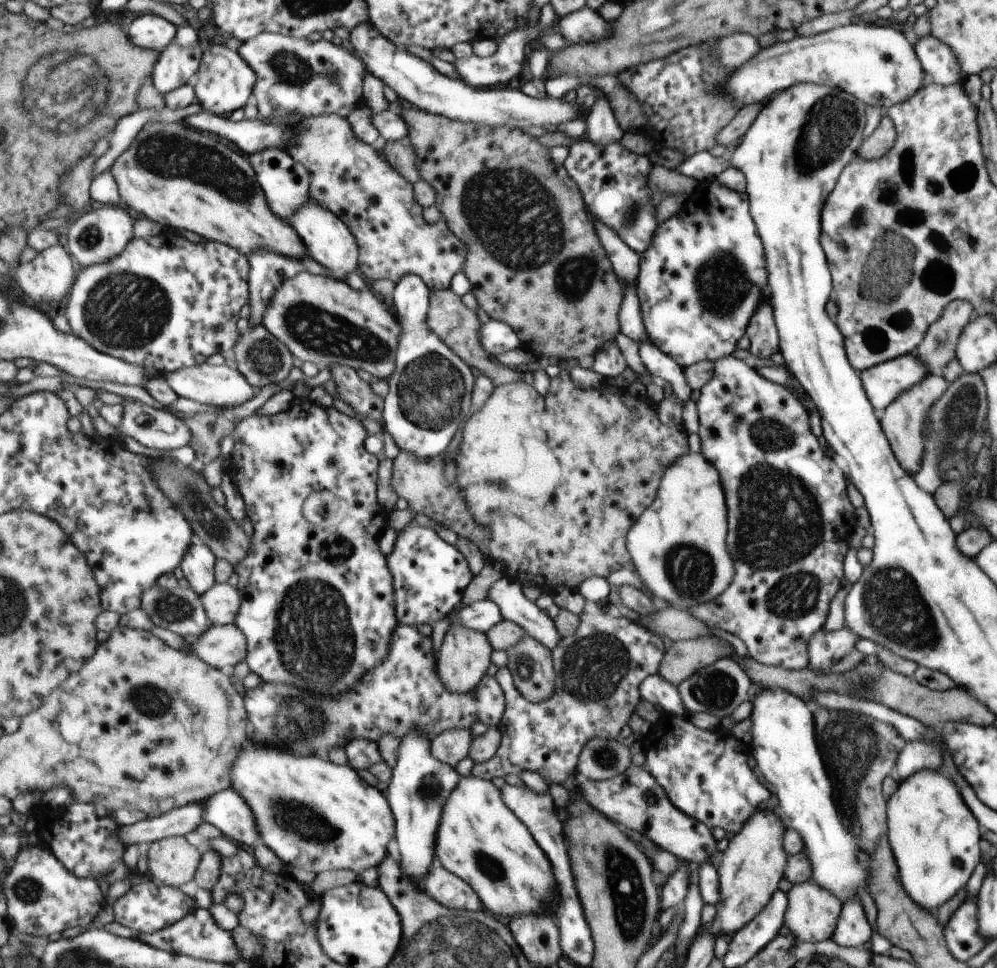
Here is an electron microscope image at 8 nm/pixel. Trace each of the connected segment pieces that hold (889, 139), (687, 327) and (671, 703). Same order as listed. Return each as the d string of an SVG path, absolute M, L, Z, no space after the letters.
M884 113L874 132L862 141L856 155L862 160L878 160L894 146L896 135L894 122Z
M717 179L699 181L688 194L684 208L666 220L666 224L658 226L654 248L641 254L640 274L635 285L644 326L652 344L681 367L702 361L715 362L732 354L738 340L744 336L744 330L748 330L758 302L766 294L764 288L768 288L766 249L754 224L748 194L734 192Z
M660 674L647 676L639 686L639 692L642 700L662 706L664 715L686 715L678 687L664 680Z

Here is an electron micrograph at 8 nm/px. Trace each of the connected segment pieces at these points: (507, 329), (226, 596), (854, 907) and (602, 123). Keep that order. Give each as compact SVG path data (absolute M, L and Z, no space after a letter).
M488 320L486 324L482 323L480 326L480 347L484 351L497 359L500 354L516 350L516 348L523 346L521 337L514 332L514 329L509 324L502 324L502 321Z
M218 583L210 592L202 595L202 602L214 625L229 625L238 620L244 598L239 586Z
M846 900L833 940L843 947L863 947L870 940L872 928L866 922L866 912L860 900Z
M604 93L594 102L584 121L587 124L588 140L598 146L618 142L624 134Z

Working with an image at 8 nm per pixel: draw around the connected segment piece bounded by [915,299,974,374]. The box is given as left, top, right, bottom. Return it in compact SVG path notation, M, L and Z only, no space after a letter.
M953 300L945 308L944 314L929 331L916 349L918 360L926 366L929 374L939 371L956 356L955 350L960 334L968 322L974 319L974 310L966 300Z

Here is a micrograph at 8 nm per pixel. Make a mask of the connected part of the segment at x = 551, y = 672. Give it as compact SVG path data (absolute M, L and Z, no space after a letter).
M526 635L508 652L506 665L513 675L514 684L526 700L538 704L550 698L557 687L557 672L553 666L553 653L541 641Z

